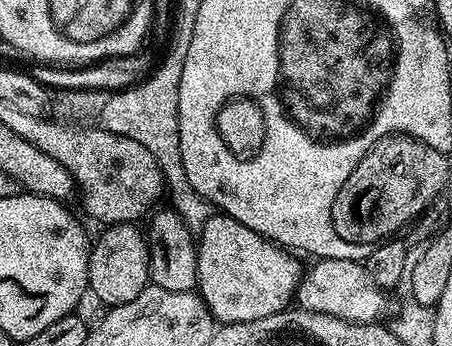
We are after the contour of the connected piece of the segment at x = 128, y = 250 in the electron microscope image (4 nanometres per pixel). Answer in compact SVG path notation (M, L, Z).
M109 224L100 242L91 246L88 255L88 288L104 307L130 303L150 283L148 276L148 242L135 224Z

